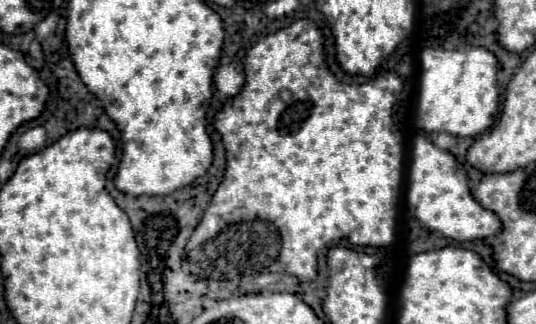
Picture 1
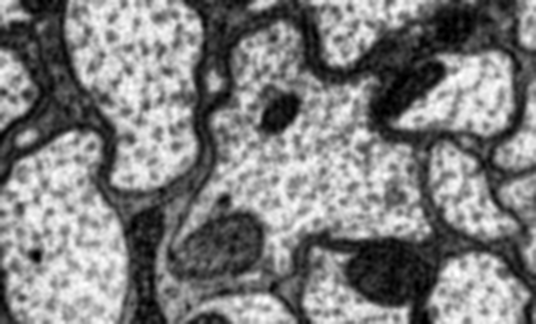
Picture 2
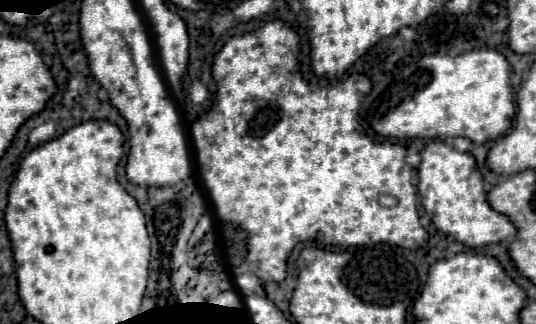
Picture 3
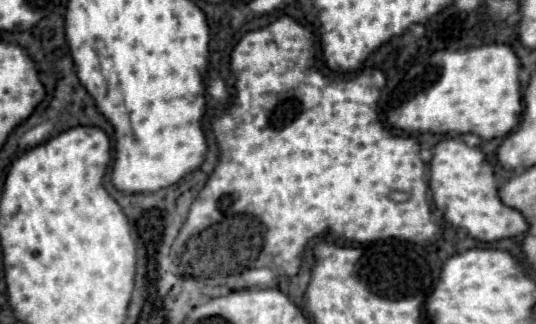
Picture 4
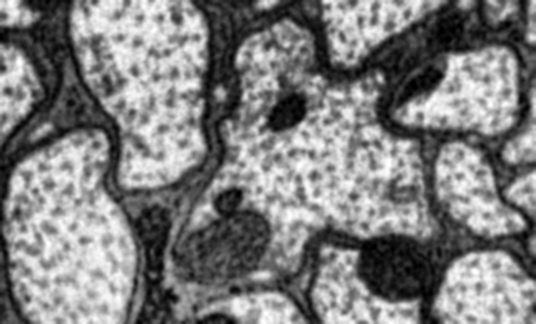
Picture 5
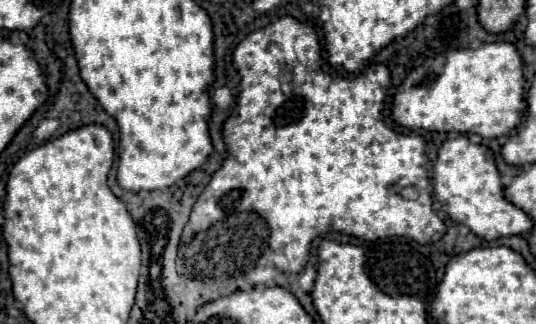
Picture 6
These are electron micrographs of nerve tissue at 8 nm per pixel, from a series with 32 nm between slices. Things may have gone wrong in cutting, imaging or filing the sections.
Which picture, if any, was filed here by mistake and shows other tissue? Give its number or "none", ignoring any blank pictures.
none

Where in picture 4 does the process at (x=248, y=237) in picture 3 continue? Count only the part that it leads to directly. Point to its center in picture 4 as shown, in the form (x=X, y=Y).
(x=303, y=156)

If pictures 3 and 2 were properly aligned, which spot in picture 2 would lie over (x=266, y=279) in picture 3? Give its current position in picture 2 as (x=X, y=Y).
(x=279, y=274)

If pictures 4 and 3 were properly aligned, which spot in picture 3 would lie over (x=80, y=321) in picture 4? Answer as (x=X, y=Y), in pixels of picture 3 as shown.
(x=95, y=315)

